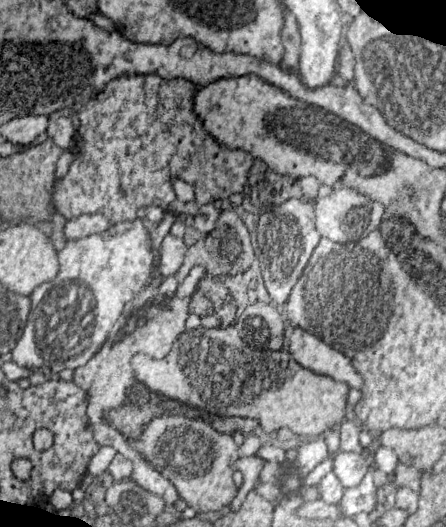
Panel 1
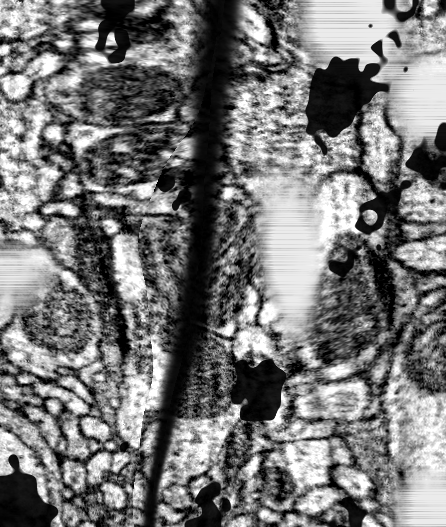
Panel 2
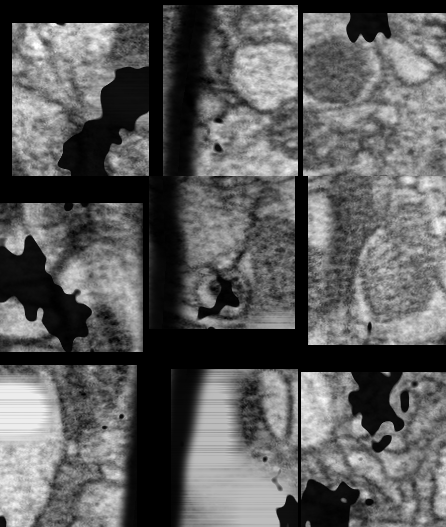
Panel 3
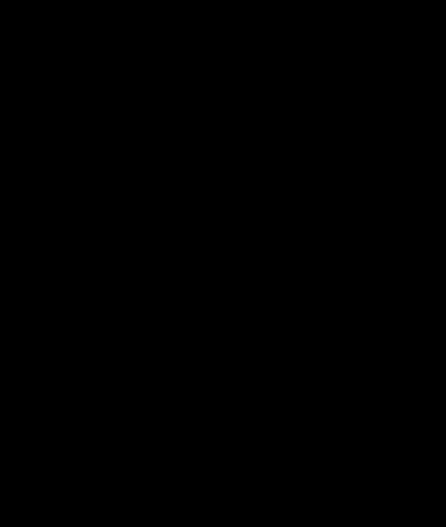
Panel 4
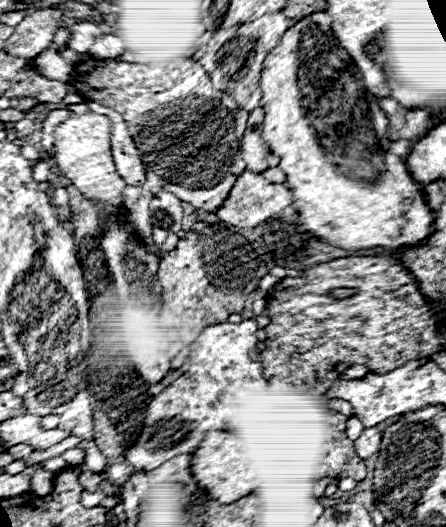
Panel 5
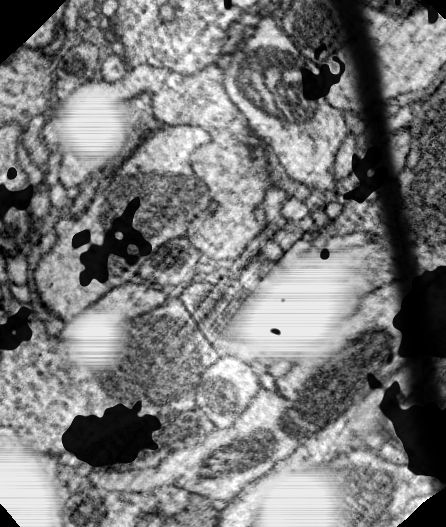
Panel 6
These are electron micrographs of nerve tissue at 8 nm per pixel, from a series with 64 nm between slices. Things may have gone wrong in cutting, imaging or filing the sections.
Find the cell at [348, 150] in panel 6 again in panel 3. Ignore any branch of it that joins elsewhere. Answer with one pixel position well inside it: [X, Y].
[206, 103]

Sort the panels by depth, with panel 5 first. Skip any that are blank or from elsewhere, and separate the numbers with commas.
5, 3, 2, 1, 6

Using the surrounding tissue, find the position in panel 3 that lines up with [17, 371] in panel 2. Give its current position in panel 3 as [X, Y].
[443, 338]

